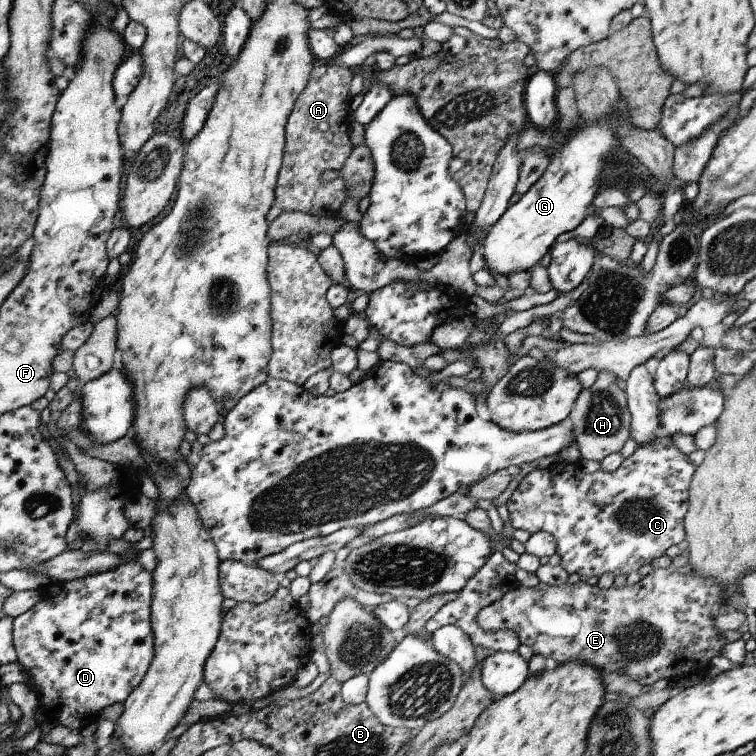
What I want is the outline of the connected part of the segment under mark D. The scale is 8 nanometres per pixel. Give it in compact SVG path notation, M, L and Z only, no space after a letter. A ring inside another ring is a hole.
M138 561L121 564L115 569L90 575L83 579L76 579L68 582L50 582L41 586L38 590L41 599L30 610L17 616L13 620L13 645L17 652L17 660L20 661L31 676L29 685L39 698L38 705L44 709L46 722L52 726L66 726L70 730L78 728L82 731L87 724L97 720L98 712L110 704L116 702L126 702L145 678L147 671L150 670L152 659L154 658L153 630L151 625L151 604L152 604L153 578L152 573L140 568Z

